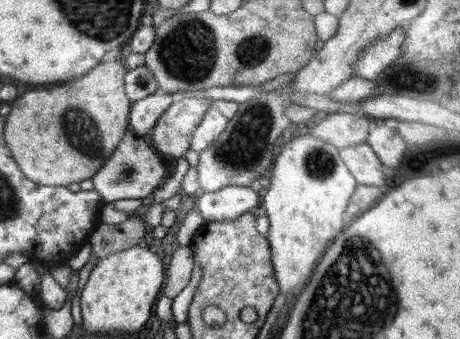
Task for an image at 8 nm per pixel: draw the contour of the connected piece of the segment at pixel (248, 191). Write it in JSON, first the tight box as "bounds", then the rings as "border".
{"bounds":[192,186,261,221],"border":[[[226,186],[215,192],[201,192],[192,200],[205,221],[234,221],[243,213],[255,212],[261,196],[251,187]]]}

